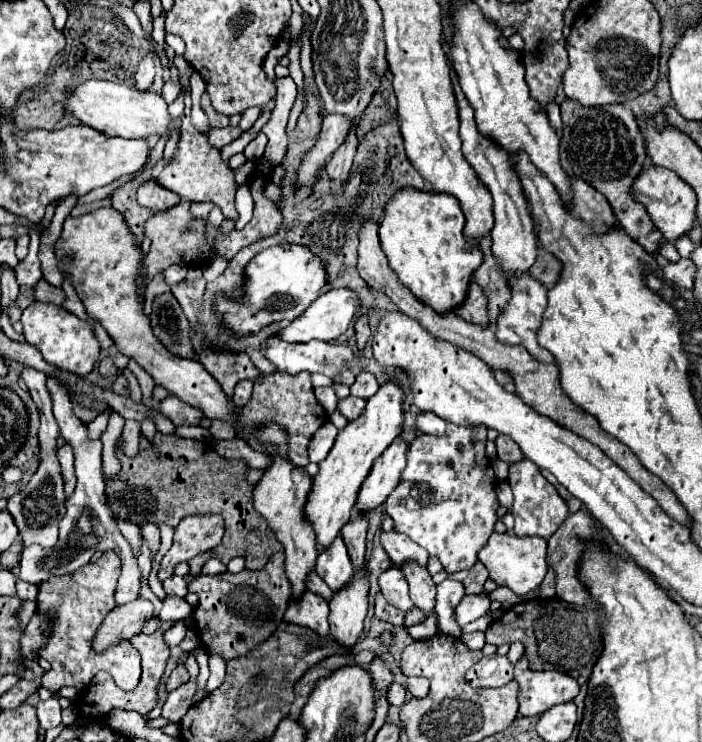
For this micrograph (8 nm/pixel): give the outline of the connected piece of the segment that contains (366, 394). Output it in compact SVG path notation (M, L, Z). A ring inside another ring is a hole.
M362 371L362 373L356 375L356 381L354 381L354 385L350 387L350 391L352 391L354 397L370 399L370 397L378 391L378 381L376 381L376 377L374 377L372 373Z

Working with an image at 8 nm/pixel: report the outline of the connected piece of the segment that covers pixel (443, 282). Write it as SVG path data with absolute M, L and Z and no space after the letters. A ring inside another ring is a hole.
M404 189L404 193L396 193L396 197L386 205L384 219L380 223L380 243L398 279L416 295L418 301L422 301L436 313L452 311L460 307L460 303L464 303L470 279L484 259L480 247L464 237L464 225L464 213L452 195L422 193L416 189Z

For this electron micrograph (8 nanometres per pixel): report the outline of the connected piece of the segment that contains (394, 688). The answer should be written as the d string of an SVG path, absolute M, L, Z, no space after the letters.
M392 683L388 687L388 693L386 693L386 699L390 705L404 705L404 695L406 695L406 689L398 683Z

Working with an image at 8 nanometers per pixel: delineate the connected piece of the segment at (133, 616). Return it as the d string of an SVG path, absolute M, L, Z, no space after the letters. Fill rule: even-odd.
M134 599L130 603L118 605L108 613L104 625L98 629L94 639L94 649L104 651L122 639L130 639L142 633L146 621L154 617L154 605L144 599Z

